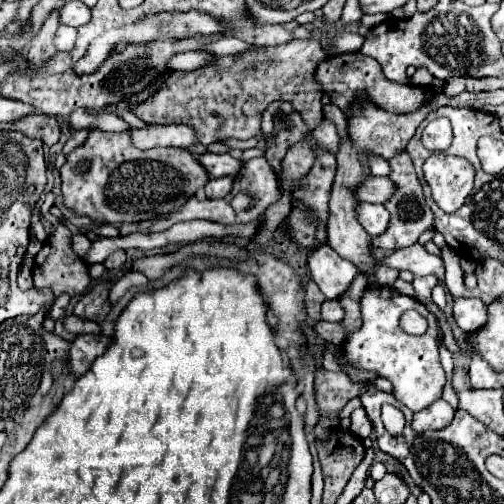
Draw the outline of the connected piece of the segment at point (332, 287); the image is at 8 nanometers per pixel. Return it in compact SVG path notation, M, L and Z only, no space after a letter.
M328 243L308 251L306 265L310 269L310 277L326 295L326 299L340 297L358 273L356 265L340 257Z

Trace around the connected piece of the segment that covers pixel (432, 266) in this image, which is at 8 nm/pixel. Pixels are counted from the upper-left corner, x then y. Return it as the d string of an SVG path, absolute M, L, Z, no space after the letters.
M414 243L412 247L406 249L398 249L388 257L384 257L382 261L376 259L376 263L394 269L408 269L414 277L436 275L438 279L444 279L444 267L440 255L430 255L420 243Z

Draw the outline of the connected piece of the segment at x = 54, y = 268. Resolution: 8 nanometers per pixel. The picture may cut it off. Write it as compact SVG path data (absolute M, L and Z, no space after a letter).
M58 225L58 229L44 241L46 245L42 247L42 251L36 255L36 263L34 263L34 287L38 291L50 287L54 291L54 297L60 297L62 293L68 293L70 297L82 295L88 285L90 285L90 275L88 275L88 265L84 263L84 259L80 259L72 247L72 233L68 231L66 225Z

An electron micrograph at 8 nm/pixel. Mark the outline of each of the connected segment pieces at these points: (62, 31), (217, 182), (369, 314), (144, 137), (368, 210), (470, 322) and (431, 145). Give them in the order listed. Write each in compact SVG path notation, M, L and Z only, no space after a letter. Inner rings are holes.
M60 25L56 31L56 37L54 37L54 45L58 47L58 51L72 51L74 43L76 43L76 35L78 35L76 27Z
M220 177L220 179L210 179L208 185L204 187L204 193L208 199L222 199L230 193L234 179L230 177Z
M368 287L364 295L360 297L360 309L364 325L358 331L352 331L346 335L346 341L342 343L342 361L354 369L372 371L392 383L392 395L404 403L410 411L420 411L440 399L442 387L446 383L444 369L440 365L438 357L438 327L436 317L416 299L410 299L408 295L400 295L394 287ZM406 309L416 309L420 315L428 321L428 331L424 335L408 335L398 327L400 313Z
M152 125L148 129L132 129L134 145L140 149L152 149L162 145L172 147L190 147L198 143L196 131L188 125Z
M360 201L356 205L356 217L358 217L358 223L366 229L366 233L370 237L374 237L386 229L390 213L378 203L362 203Z
M454 297L454 319L462 331L474 331L486 321L486 303L480 299Z
M434 119L426 125L426 149L448 149L452 143L452 127L448 119Z

